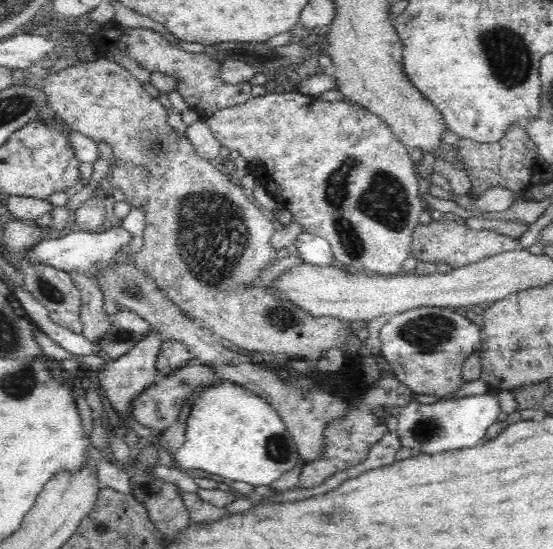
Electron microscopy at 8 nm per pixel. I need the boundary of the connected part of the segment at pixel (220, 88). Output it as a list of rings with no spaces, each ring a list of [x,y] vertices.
[[[101,22],[100,28],[90,36],[92,43],[100,51],[98,57],[106,57],[107,53],[117,47],[128,53],[135,61],[150,73],[163,73],[174,77],[177,81],[176,89],[183,99],[193,107],[201,119],[215,115],[217,111],[226,107],[239,106],[251,99],[251,84],[249,81],[241,83],[225,83],[220,76],[221,64],[217,60],[203,53],[192,53],[181,50],[170,43],[160,32],[150,28],[123,28],[112,22]]]

